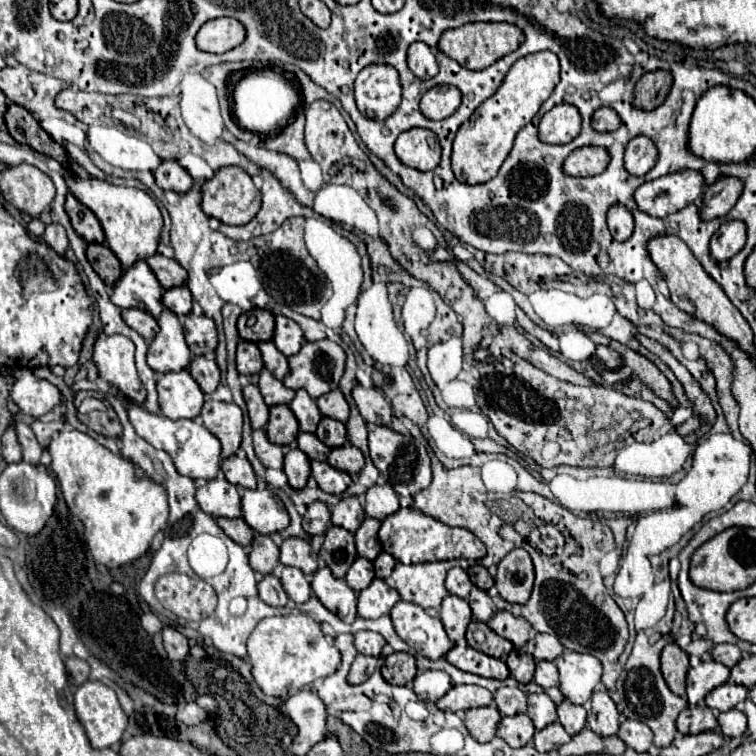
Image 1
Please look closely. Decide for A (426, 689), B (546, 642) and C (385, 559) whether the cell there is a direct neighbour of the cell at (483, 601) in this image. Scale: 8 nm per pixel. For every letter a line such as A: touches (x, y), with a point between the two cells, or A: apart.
A: apart
B: apart
C: apart

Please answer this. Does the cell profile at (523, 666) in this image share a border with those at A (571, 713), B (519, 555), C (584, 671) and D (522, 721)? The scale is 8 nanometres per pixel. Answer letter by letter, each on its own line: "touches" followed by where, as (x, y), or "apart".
A: apart
B: apart
C: apart
D: apart

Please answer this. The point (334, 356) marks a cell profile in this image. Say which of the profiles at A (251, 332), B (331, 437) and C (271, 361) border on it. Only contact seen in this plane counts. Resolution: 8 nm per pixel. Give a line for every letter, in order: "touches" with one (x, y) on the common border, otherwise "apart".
A: apart
B: apart
C: touches (288, 367)

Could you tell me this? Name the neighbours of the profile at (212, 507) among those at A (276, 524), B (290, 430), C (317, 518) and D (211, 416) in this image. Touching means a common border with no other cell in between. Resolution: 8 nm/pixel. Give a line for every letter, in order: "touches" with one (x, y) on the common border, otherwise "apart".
A: touches (240, 503)
B: apart
C: apart
D: apart

